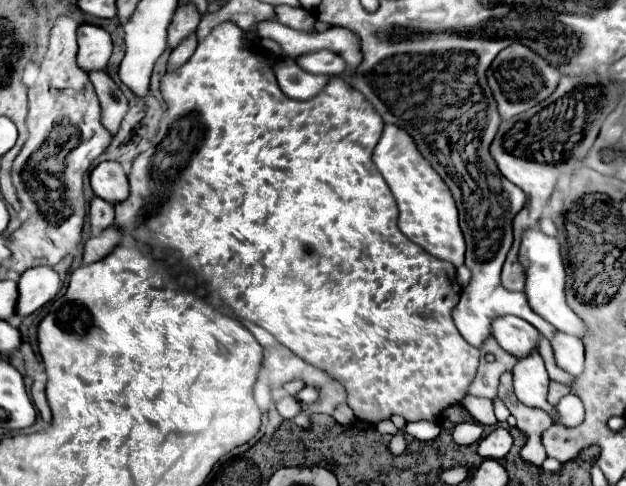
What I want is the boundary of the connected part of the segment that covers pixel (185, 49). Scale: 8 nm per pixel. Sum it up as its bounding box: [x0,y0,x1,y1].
[168,34,198,72]

